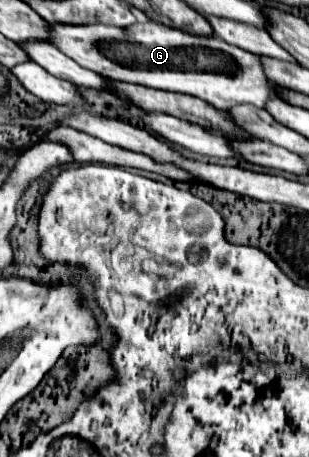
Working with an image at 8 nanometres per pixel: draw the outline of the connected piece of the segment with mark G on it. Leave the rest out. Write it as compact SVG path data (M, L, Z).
M155 21L135 23L125 29L109 27L109 25L51 25L51 43L59 47L63 53L67 53L67 57L83 65L85 69L101 73L107 79L193 95L211 103L215 109L229 109L231 105L239 105L239 103L253 103L263 109L269 95L277 95L271 81L263 73L263 67L257 55L247 53L239 47L233 47L225 43L221 37L215 37L215 35L197 37L197 35L183 33L179 29L159 25Z

